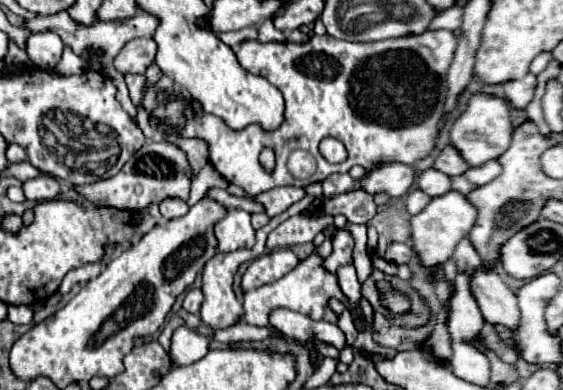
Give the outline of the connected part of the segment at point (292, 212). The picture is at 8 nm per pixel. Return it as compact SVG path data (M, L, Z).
M305 194L299 202L291 204L285 212L281 212L281 214L275 216L275 218L271 218L271 222L269 222L267 226L263 226L261 230L257 230L257 244L255 244L251 250L237 250L237 252L231 252L231 254L221 254L221 252L217 252L217 254L205 264L205 268L203 268L203 286L201 286L201 290L203 290L203 294L205 294L205 300L203 300L203 306L201 306L201 320L203 320L205 326L209 326L209 328L213 328L213 330L219 330L219 328L229 328L229 326L233 326L233 324L237 324L237 322L241 320L243 308L241 308L241 302L235 298L235 292L233 292L233 278L235 278L235 274L237 274L237 270L239 270L239 264L245 262L245 260L255 260L255 258L259 258L259 256L265 252L265 238L267 238L267 234L269 234L271 230L275 230L275 228L277 228L281 222L285 222L287 218L297 216L297 214L301 214L303 210L307 210L313 202L315 202L315 198L309 196L309 194Z

